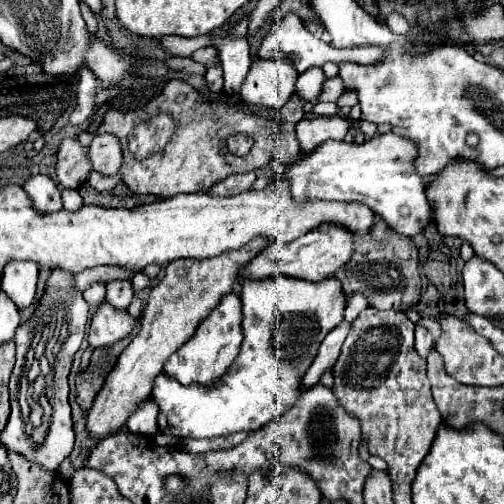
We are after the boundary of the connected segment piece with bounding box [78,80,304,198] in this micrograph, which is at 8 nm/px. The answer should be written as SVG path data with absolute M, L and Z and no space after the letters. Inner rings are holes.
M172 80L144 108L128 110L128 112L112 108L112 110L108 110L108 114L104 116L104 122L100 124L100 128L96 132L80 132L78 138L82 142L84 138L94 138L98 132L116 134L122 144L124 162L122 162L120 172L122 172L122 180L126 182L126 186L134 194L154 194L160 198L172 198L182 192L204 192L210 186L214 186L216 182L220 182L232 174L266 168L270 164L270 160L280 152L282 152L284 162L294 164L300 158L300 144L296 140L294 126L298 120L304 118L302 106L304 106L304 102L298 96L292 96L284 106L284 128L274 130L272 122L262 116L244 112L242 108L230 106L228 102L210 102L202 94L198 94L192 86L188 86L186 82ZM168 108L170 108L172 120L180 122L174 130L172 140L166 144L166 148L160 154L154 154L144 160L136 160L128 152L128 136L130 136L132 128L144 120L154 118L158 112L168 114ZM236 132L244 132L254 138L254 146L248 156L232 156L226 150L226 138ZM218 154L224 154L224 156L218 156Z

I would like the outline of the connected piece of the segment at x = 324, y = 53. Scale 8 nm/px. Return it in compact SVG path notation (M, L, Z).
M286 14L284 20L274 26L262 40L256 56L260 60L290 60L296 68L298 74L306 72L312 66L322 68L326 62L334 62L334 64L344 64L344 62L354 62L354 64L366 64L372 66L380 60L384 60L384 48L378 46L356 46L356 48L344 48L344 50L336 50L332 44L326 44L324 40L316 38L312 32L306 30L306 26L302 24L302 20L296 14Z

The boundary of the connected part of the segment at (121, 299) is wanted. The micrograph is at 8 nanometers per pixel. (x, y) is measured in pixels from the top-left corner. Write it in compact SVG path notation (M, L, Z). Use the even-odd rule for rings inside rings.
M112 280L108 284L108 292L106 292L106 302L112 304L118 310L126 310L128 304L132 302L134 290L132 290L132 282L130 280Z

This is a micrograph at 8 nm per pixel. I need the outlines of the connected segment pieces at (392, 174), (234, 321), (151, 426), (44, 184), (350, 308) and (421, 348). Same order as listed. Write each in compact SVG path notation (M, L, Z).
M394 132L378 134L364 144L328 140L312 154L302 156L294 166L290 166L286 180L296 202L358 202L368 206L398 234L416 236L422 234L430 222L434 222L434 208L426 198L426 188L430 182L428 178L414 172L416 154L418 150L414 148L414 144Z
M230 292L222 302L210 312L210 316L200 324L192 340L174 352L164 364L164 374L178 380L180 384L212 384L216 382L226 368L234 362L242 346L242 302L236 292Z
M150 396L148 400L144 400L142 404L138 404L138 408L132 412L130 420L126 422L128 430L134 434L144 434L144 436L154 436L158 432L158 404L154 404L154 398Z
M30 176L24 184L24 192L32 200L32 208L38 212L56 212L62 210L60 188L50 176Z
M360 294L350 296L350 298L348 298L348 304L346 304L346 310L344 310L344 320L346 320L346 322L352 322L366 306L368 306L368 302L366 302L364 296L360 296Z
M416 326L416 352L426 358L432 350L432 344L434 344L434 338L430 336L430 332L424 328L424 326Z

